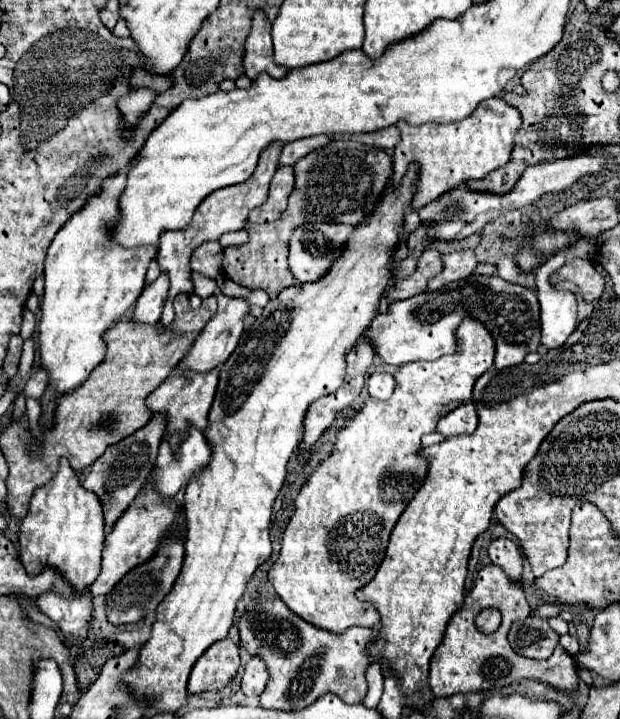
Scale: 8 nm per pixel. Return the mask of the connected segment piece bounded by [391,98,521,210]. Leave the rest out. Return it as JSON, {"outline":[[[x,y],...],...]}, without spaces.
{"outline":[[[501,98],[485,100],[477,106],[477,110],[465,120],[451,124],[421,124],[411,126],[407,122],[399,122],[397,128],[401,132],[401,142],[393,152],[393,186],[399,186],[403,176],[407,174],[409,164],[417,164],[417,190],[411,200],[411,208],[423,208],[433,202],[447,190],[465,184],[467,180],[479,180],[495,168],[503,166],[513,150],[513,136],[521,126],[521,114],[513,106],[509,106]]]}

